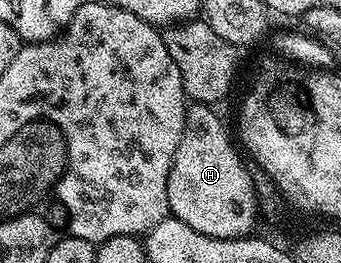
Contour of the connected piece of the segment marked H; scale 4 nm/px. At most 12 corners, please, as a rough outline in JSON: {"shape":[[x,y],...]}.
{"shape":[[208,104],[187,107],[171,217],[242,238],[257,217],[245,159]]}

